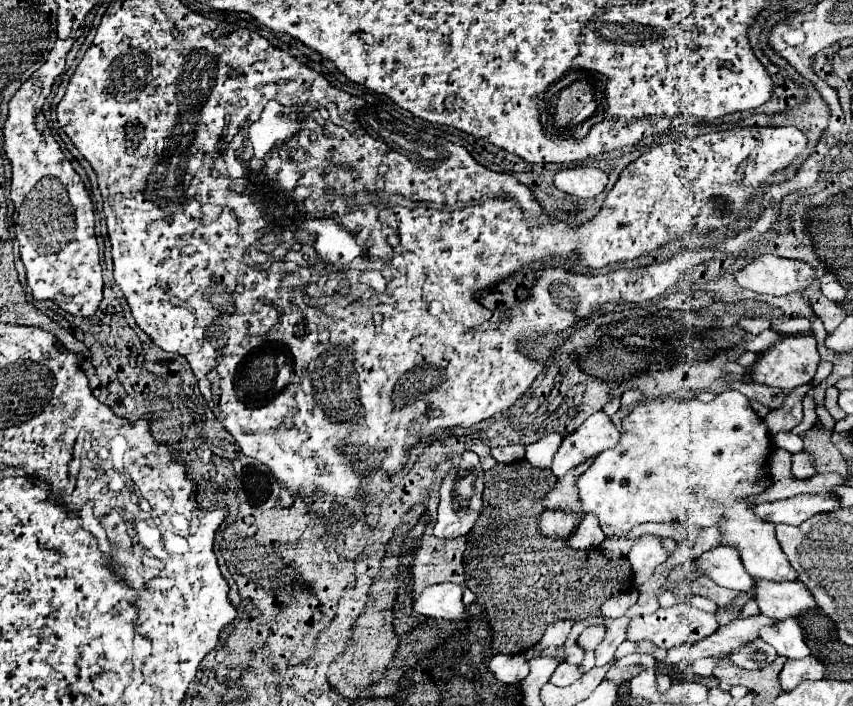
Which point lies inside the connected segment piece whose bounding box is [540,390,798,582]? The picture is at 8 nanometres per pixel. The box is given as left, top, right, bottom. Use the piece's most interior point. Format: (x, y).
(686, 461)

